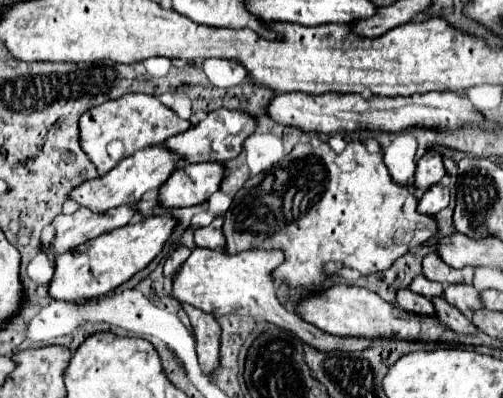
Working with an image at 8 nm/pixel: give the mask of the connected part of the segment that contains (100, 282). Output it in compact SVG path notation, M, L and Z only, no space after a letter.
M147 217L137 223L129 223L113 233L95 237L93 241L87 241L69 253L57 255L55 275L49 283L49 297L57 301L81 301L111 293L155 259L163 243L169 239L173 225L175 219L171 217Z

